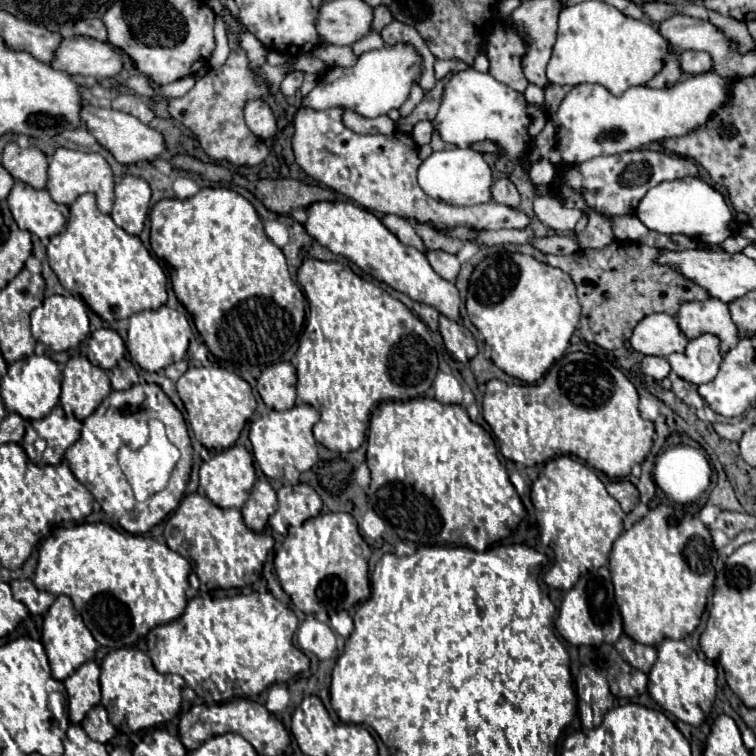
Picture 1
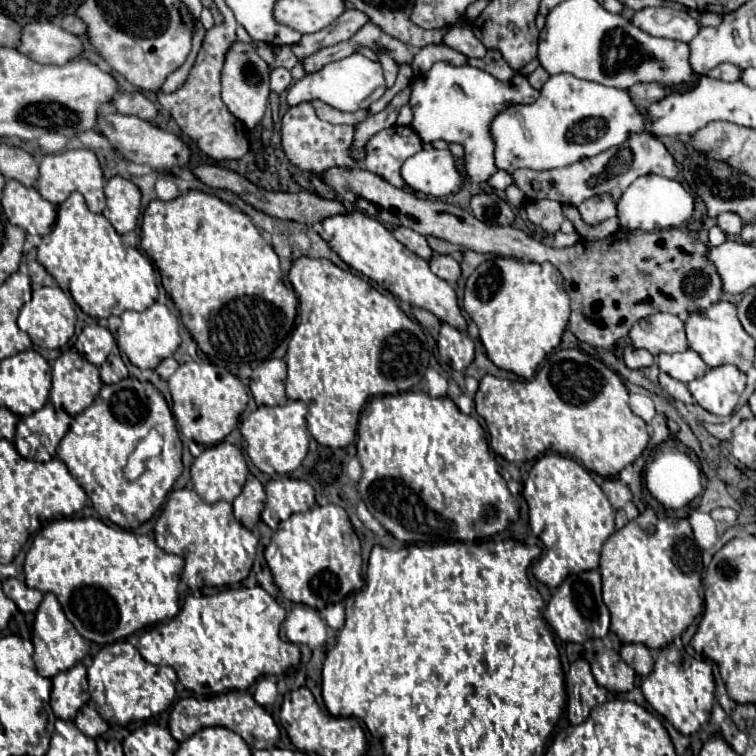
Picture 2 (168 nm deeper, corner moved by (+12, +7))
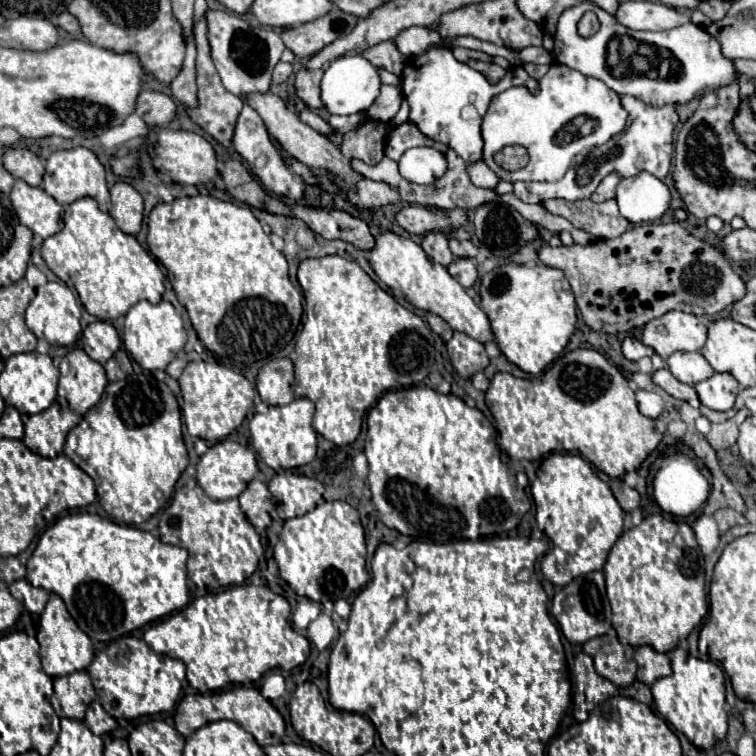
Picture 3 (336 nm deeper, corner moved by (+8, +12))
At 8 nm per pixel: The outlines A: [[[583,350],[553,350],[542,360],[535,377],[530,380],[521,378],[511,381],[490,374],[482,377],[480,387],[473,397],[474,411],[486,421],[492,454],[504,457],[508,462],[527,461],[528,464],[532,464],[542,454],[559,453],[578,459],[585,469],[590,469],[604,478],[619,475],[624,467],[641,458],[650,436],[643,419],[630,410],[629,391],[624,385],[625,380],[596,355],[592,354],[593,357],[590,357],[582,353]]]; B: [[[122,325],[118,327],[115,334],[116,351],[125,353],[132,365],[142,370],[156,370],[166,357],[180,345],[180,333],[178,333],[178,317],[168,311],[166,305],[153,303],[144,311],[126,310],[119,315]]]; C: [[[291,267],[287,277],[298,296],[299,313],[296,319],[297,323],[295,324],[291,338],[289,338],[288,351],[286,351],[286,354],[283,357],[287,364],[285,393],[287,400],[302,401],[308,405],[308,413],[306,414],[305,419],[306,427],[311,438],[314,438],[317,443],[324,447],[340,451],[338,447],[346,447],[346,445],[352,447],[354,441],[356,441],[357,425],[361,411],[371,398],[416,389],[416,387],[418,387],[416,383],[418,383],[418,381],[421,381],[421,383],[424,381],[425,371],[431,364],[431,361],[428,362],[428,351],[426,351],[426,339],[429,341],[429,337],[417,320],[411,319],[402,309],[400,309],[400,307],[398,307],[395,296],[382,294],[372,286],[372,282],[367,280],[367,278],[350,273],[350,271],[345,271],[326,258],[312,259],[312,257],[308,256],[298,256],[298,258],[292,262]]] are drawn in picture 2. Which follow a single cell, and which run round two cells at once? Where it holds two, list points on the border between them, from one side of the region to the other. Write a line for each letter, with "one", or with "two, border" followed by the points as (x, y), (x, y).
A: one
B: one
C: one

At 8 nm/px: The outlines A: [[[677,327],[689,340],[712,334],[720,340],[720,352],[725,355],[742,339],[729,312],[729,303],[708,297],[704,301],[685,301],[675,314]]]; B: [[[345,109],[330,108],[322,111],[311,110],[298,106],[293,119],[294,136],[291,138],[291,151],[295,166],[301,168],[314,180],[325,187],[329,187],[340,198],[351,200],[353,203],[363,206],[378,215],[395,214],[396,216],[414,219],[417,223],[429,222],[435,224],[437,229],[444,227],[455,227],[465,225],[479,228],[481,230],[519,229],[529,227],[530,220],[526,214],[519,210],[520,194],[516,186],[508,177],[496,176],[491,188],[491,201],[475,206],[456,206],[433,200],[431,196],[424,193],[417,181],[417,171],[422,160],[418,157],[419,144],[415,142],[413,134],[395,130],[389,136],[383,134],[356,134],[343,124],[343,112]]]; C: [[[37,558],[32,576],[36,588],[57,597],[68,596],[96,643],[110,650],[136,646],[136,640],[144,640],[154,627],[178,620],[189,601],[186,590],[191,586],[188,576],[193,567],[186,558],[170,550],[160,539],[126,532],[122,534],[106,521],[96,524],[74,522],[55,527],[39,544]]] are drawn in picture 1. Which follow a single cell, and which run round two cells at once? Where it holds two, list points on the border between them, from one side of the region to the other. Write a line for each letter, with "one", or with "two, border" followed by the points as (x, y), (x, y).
A: one
B: two, border (491, 201), (505, 205), (518, 209)
C: one

